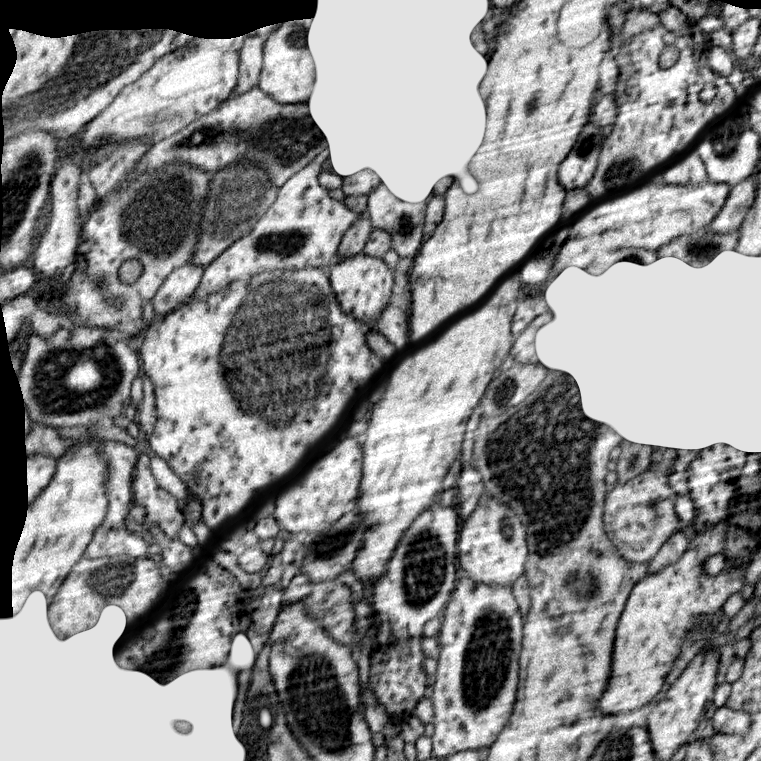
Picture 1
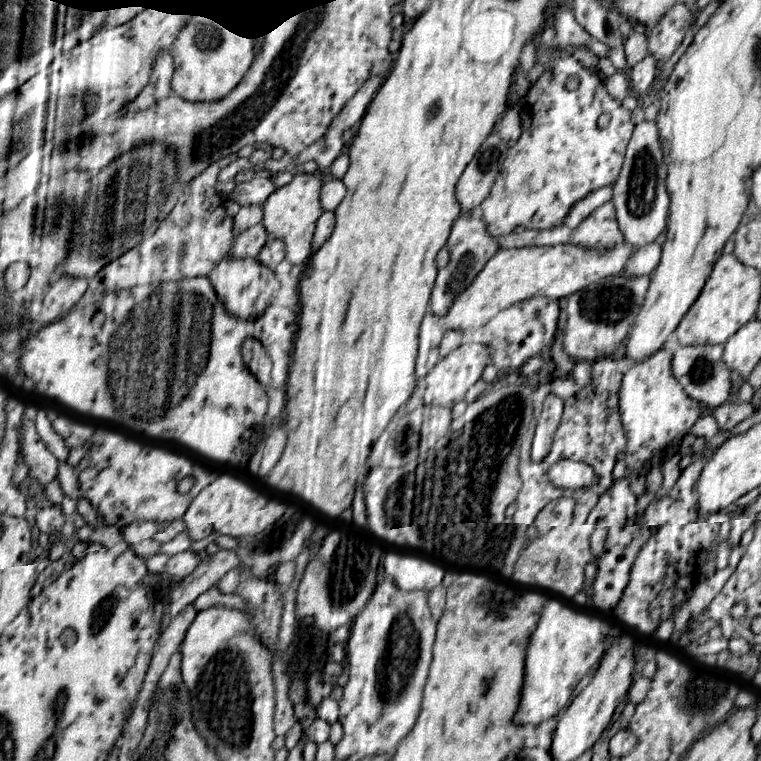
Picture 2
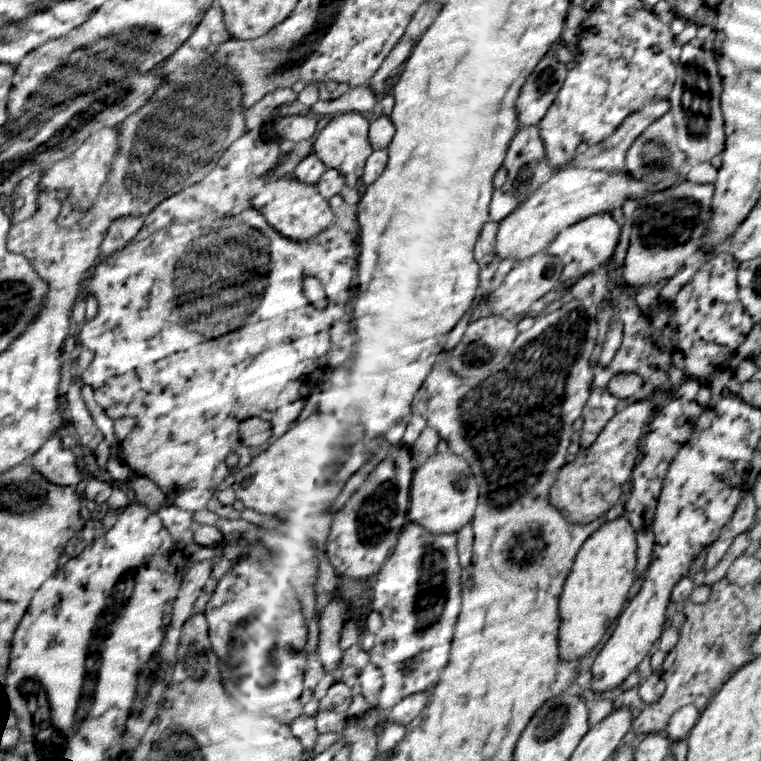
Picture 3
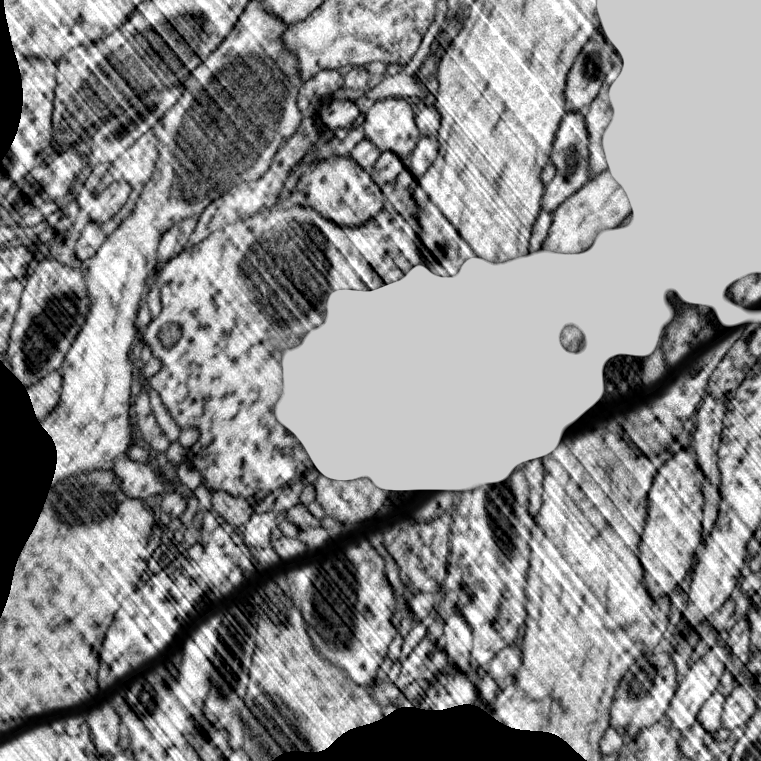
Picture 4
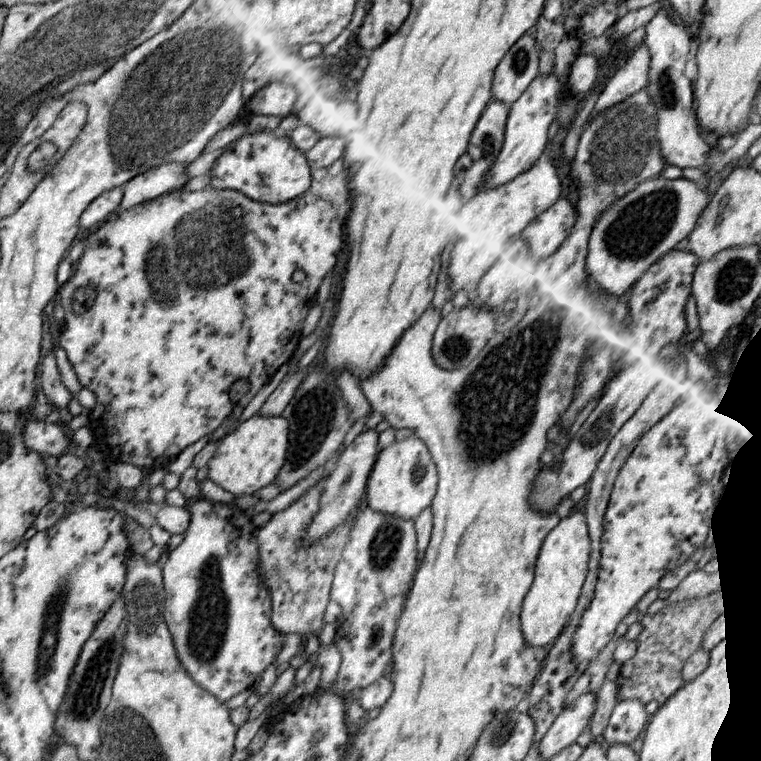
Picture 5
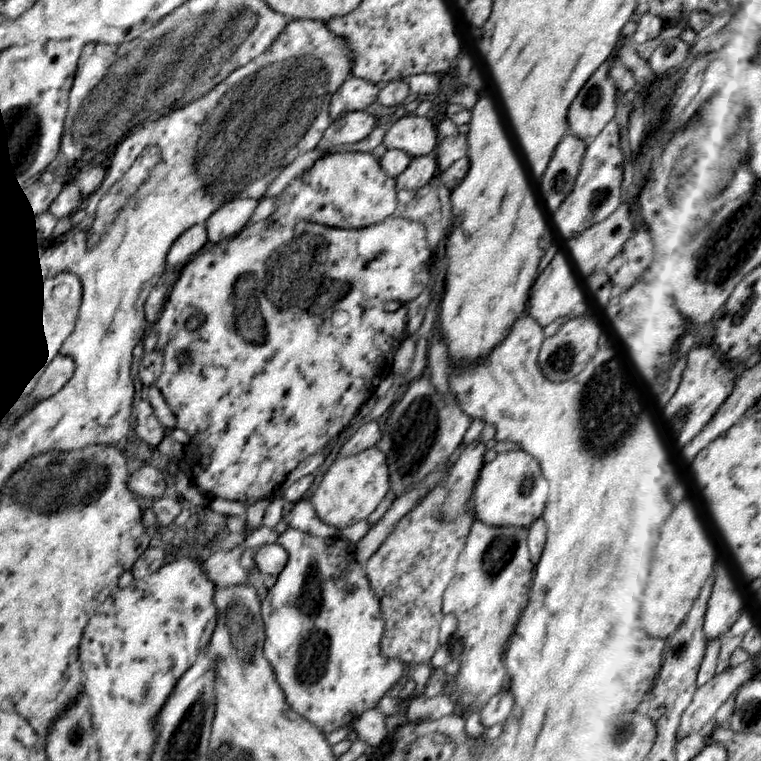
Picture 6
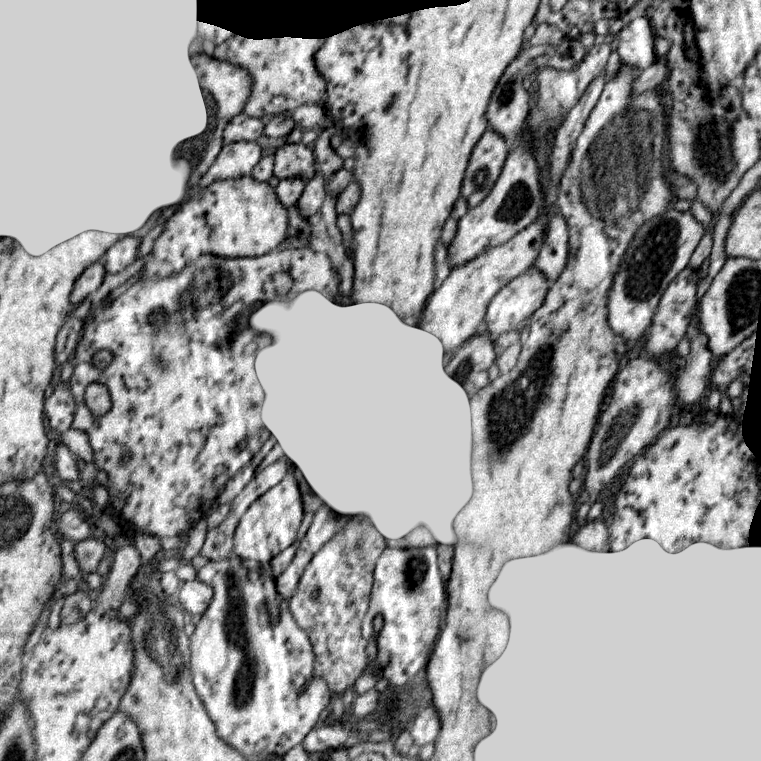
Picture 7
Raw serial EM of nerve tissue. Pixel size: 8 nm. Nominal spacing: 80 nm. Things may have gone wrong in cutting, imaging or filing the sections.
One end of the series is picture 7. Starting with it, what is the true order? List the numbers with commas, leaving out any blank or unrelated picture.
7, 6, 5, 4, 3, 2, 1

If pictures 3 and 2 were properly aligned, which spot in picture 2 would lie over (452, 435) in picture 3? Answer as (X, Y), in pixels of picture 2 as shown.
(388, 523)

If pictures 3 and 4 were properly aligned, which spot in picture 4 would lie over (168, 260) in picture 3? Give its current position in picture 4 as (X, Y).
(223, 261)

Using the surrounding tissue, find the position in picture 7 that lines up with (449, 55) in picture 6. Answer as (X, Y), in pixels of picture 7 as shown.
(323, 89)

